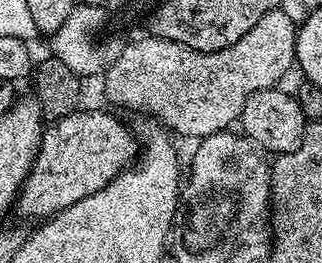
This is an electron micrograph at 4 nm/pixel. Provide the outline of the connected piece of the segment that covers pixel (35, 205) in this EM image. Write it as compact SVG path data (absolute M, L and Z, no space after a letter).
M75 110L70 116L51 123L43 131L43 140L37 158L33 162L28 179L20 190L18 211L24 218L47 220L56 217L66 208L78 204L86 196L94 196L106 184L113 182L119 174L125 173L137 161L136 138L112 114L103 114L100 110Z

